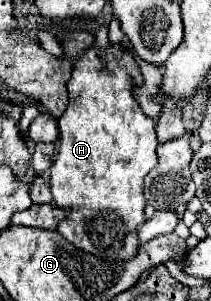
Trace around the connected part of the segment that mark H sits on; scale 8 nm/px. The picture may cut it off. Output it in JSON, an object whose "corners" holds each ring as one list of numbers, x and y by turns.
{"corners":[[108,27,96,31,92,47,76,61,68,81,68,107,58,119,60,147,54,165,50,167,50,189,58,207,70,207,70,213,58,225,64,239,78,245,86,253,106,259,130,259,136,255,138,237,136,227,146,221,144,217,144,175,158,165,156,159,156,131,154,121,146,117,134,99,134,87,142,85,140,69,122,43,110,43]]}

